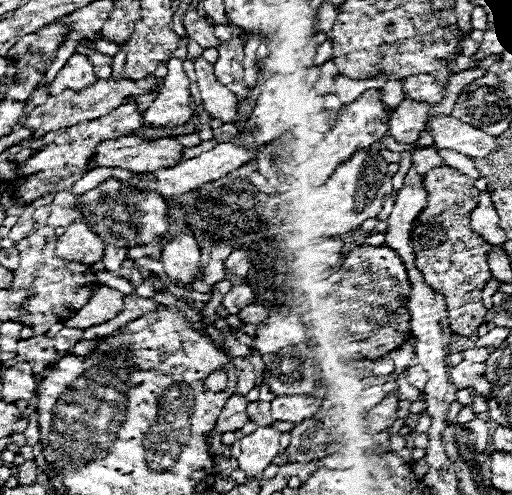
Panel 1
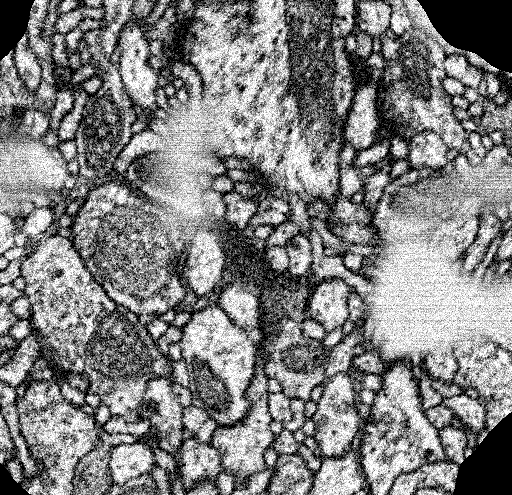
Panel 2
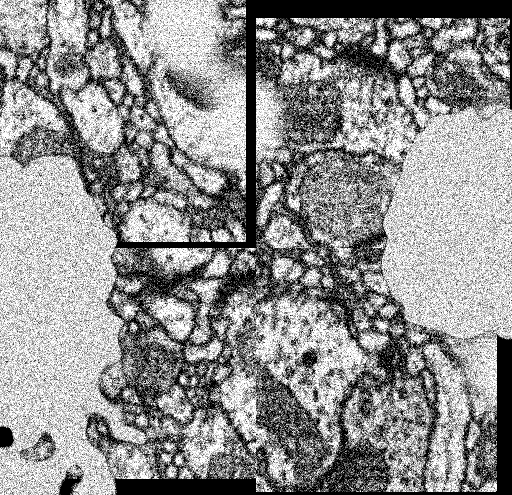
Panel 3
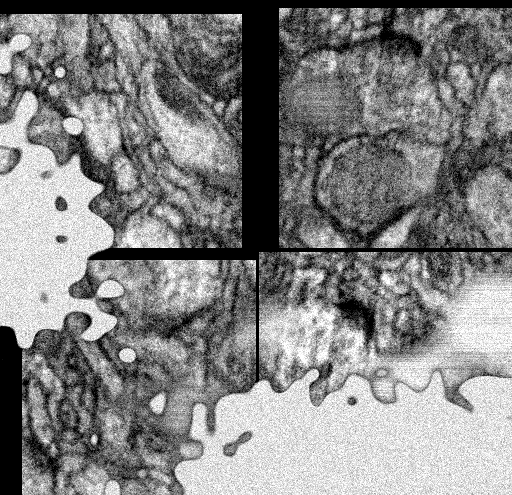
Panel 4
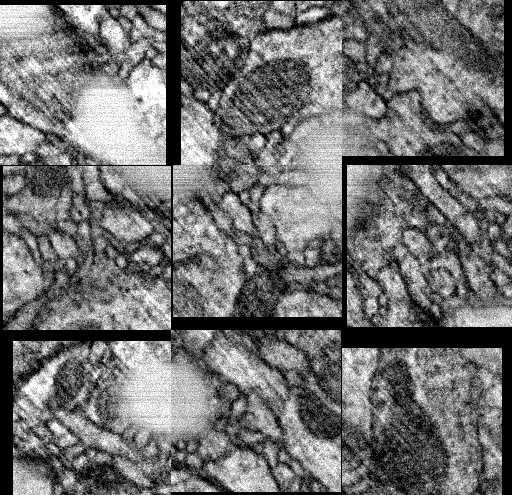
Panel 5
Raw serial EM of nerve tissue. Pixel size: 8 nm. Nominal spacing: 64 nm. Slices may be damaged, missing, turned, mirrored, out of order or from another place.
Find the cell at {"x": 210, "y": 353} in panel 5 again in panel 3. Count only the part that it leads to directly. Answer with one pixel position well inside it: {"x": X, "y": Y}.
{"x": 141, "y": 37}

